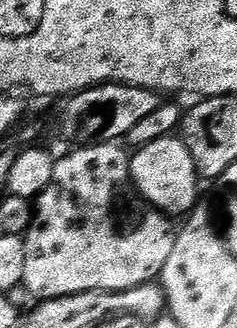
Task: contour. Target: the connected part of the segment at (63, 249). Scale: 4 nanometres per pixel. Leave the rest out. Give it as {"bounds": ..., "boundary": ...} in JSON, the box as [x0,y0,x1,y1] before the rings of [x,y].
{"bounds":[23,141,177,299],"boundary":[[[114,141],[84,143],[73,153],[59,158],[54,167],[52,181],[34,201],[32,222],[23,234],[26,261],[23,288],[29,289],[36,299],[51,299],[79,293],[121,293],[139,285],[155,282],[174,248],[177,230],[169,218],[159,211],[148,214],[133,229],[123,233],[116,226],[112,208],[116,205],[116,192],[129,180],[130,153],[123,144]]]}

